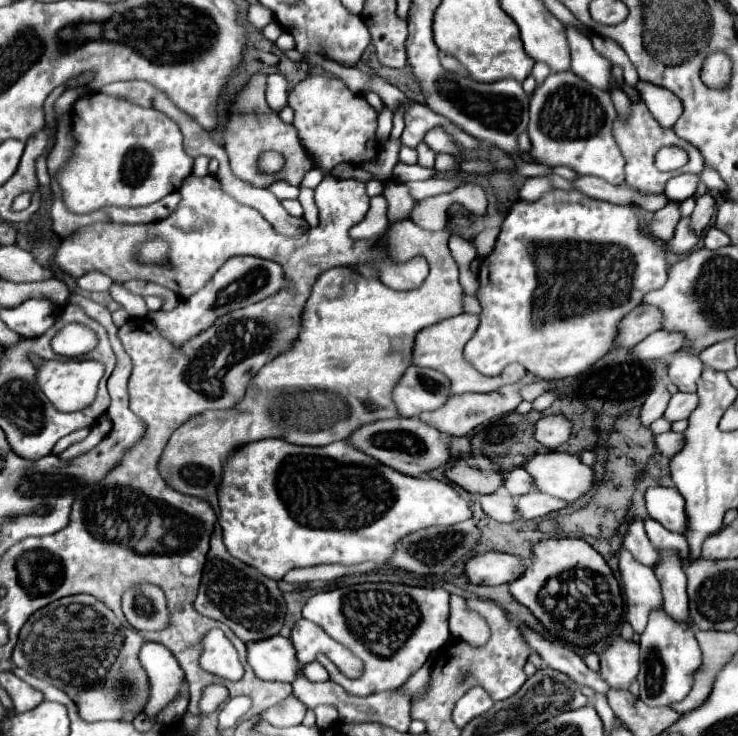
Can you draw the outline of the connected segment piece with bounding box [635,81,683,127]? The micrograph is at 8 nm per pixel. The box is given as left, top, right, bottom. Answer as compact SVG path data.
M639 81L635 87L641 95L641 99L645 101L645 105L649 107L651 115L663 125L663 127L673 127L675 121L681 117L683 113L683 105L681 99L677 99L671 91L667 91L665 87L647 83L647 81Z

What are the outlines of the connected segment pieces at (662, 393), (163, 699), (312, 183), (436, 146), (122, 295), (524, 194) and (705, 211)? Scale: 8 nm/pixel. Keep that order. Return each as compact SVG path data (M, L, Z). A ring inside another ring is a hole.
M659 381L659 383L653 387L653 391L649 393L645 405L643 405L641 411L639 411L639 421L641 421L641 425L647 425L647 427L649 427L655 419L659 419L659 417L663 415L665 407L667 407L667 403L669 403L667 387L665 387L663 381Z
M145 641L139 651L139 661L151 683L151 699L145 713L155 717L169 701L185 691L185 673L179 669L173 653L161 643Z
M311 169L307 175L305 175L305 179L303 179L303 187L309 187L309 189L315 189L319 183L321 183L321 179L323 179L325 175L323 175L323 171L321 169Z
M433 127L427 135L425 135L425 143L433 149L433 151L443 151L443 153L451 153L451 155L457 155L459 151L459 145L453 143L453 139L441 129L441 127Z
M113 283L109 293L111 293L111 297L113 297L117 303L123 305L123 309L125 309L131 317L145 317L145 315L149 313L149 311L145 309L145 301L143 301L141 297L137 297L137 295L131 295L129 291L125 291L123 285Z
M531 177L531 179L525 179L523 187L519 189L519 199L537 201L537 197L541 197L543 193L547 193L551 189L553 189L553 185L549 183L547 177Z
M709 193L699 197L697 205L695 205L695 211L691 215L691 229L693 229L695 235L703 233L709 227L713 213L715 213L715 199Z

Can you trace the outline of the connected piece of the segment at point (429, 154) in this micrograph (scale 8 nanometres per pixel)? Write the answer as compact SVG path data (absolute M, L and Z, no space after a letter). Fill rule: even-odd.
M419 143L417 147L417 153L419 153L419 165L421 167L433 167L433 161L435 161L435 153L425 145L425 143Z

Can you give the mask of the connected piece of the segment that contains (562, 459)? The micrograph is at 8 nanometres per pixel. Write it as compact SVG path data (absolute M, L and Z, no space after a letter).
M531 453L531 457L527 457L521 467L533 479L535 491L569 503L587 493L593 483L591 467L579 463L579 459L569 453Z

